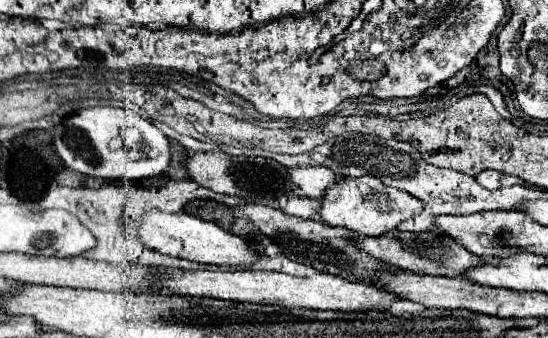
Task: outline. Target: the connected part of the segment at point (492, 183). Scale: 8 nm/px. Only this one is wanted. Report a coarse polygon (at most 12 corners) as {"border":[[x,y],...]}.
{"border":[[485,170],[477,182],[489,190],[503,184],[519,184],[517,178],[505,178],[495,170]]}

